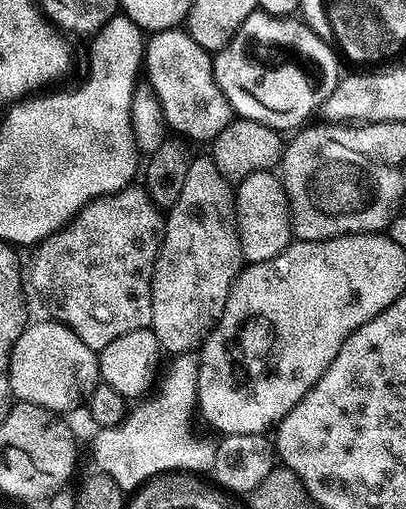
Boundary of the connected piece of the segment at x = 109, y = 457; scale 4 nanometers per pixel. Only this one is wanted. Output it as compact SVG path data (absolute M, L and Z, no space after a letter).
M186 353L184 355L176 355L172 358L173 364L169 367L169 373L165 377L165 381L161 385L161 392L158 393L154 399L140 402L137 408L130 410L128 414L126 414L125 418L121 420L120 423L115 427L103 427L100 428L96 433L97 436L93 439L93 459L97 462L96 470L100 472L100 474L106 475L107 477L111 477L111 481L115 481L115 485L119 485L122 491L126 493L136 492L137 488L141 486L142 483L147 482L152 475L163 475L167 471L184 471L184 472L192 472L192 473L205 473L210 470L213 466L213 462L215 461L215 453L217 452L216 446L211 442L207 443L203 439L196 439L193 436L191 431L193 427L193 415L195 419L195 412L198 410L197 405L197 382L199 381L199 369L197 368L197 364L199 362L198 356L193 353Z

